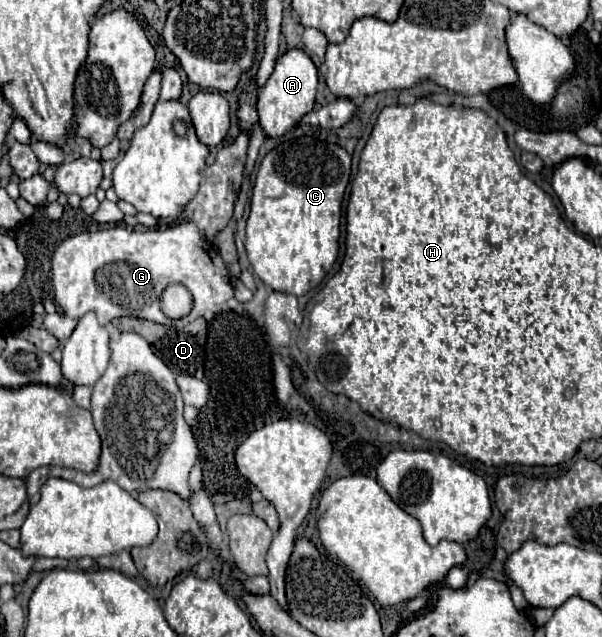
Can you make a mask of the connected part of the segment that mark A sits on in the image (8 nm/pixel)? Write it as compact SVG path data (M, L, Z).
M292 47L286 53L282 53L276 59L274 73L268 77L258 97L258 115L260 115L260 127L264 129L264 133L268 137L282 137L286 131L296 127L302 115L314 109L316 87L318 87L318 69L314 61L298 47Z

